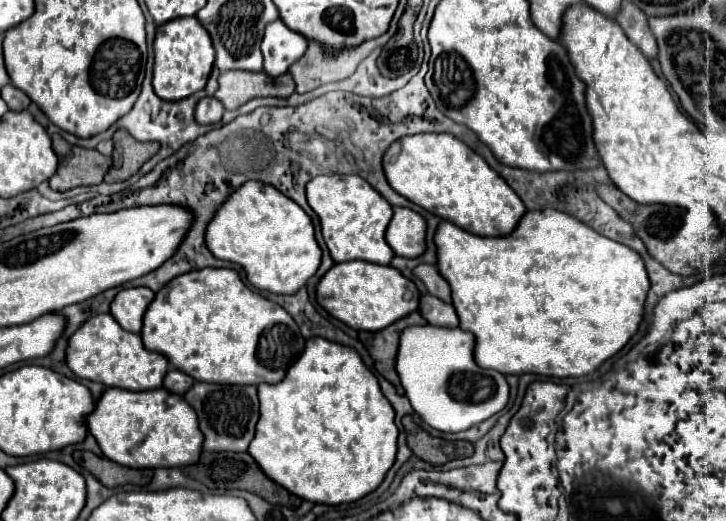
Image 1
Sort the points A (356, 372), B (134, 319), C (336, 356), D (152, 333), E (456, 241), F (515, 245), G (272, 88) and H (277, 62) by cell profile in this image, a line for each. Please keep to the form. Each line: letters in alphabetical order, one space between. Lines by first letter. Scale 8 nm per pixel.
A C
B
D
E F
G
H

